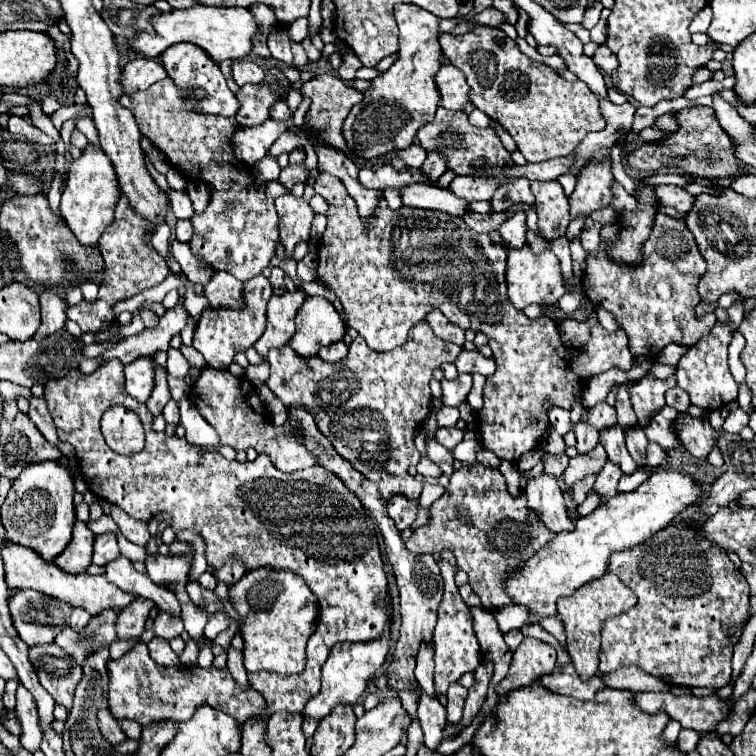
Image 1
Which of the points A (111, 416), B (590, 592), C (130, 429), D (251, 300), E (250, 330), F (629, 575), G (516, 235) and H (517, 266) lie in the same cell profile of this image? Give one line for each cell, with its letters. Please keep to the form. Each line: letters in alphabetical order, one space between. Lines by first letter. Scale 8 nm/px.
A C
B
D E
F
G
H

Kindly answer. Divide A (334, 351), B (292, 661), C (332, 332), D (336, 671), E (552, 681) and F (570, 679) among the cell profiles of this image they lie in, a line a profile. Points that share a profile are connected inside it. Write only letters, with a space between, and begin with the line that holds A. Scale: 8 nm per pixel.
A
B
C
D
E F

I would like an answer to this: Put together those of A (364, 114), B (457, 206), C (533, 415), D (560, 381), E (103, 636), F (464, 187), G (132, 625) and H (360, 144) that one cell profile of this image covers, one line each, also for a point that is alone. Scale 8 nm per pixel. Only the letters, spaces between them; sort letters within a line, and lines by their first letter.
A H
B
C D
E
F
G

